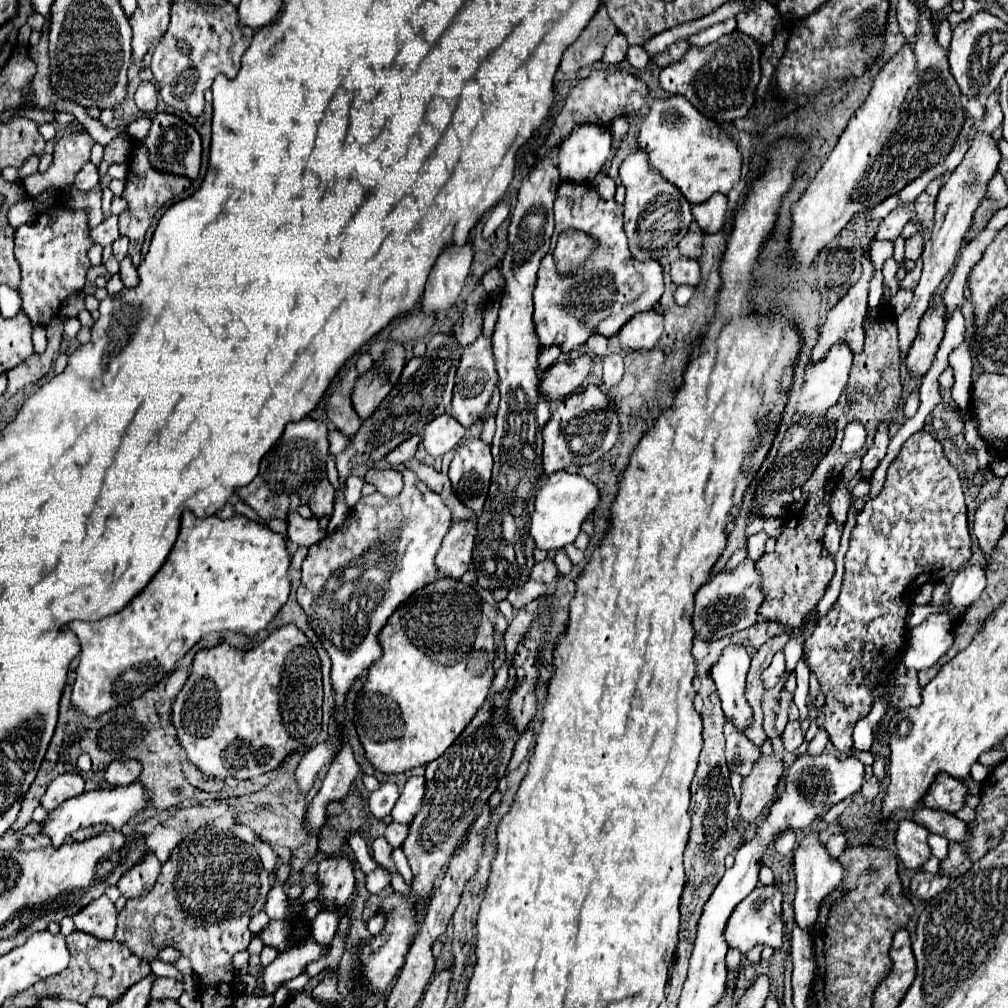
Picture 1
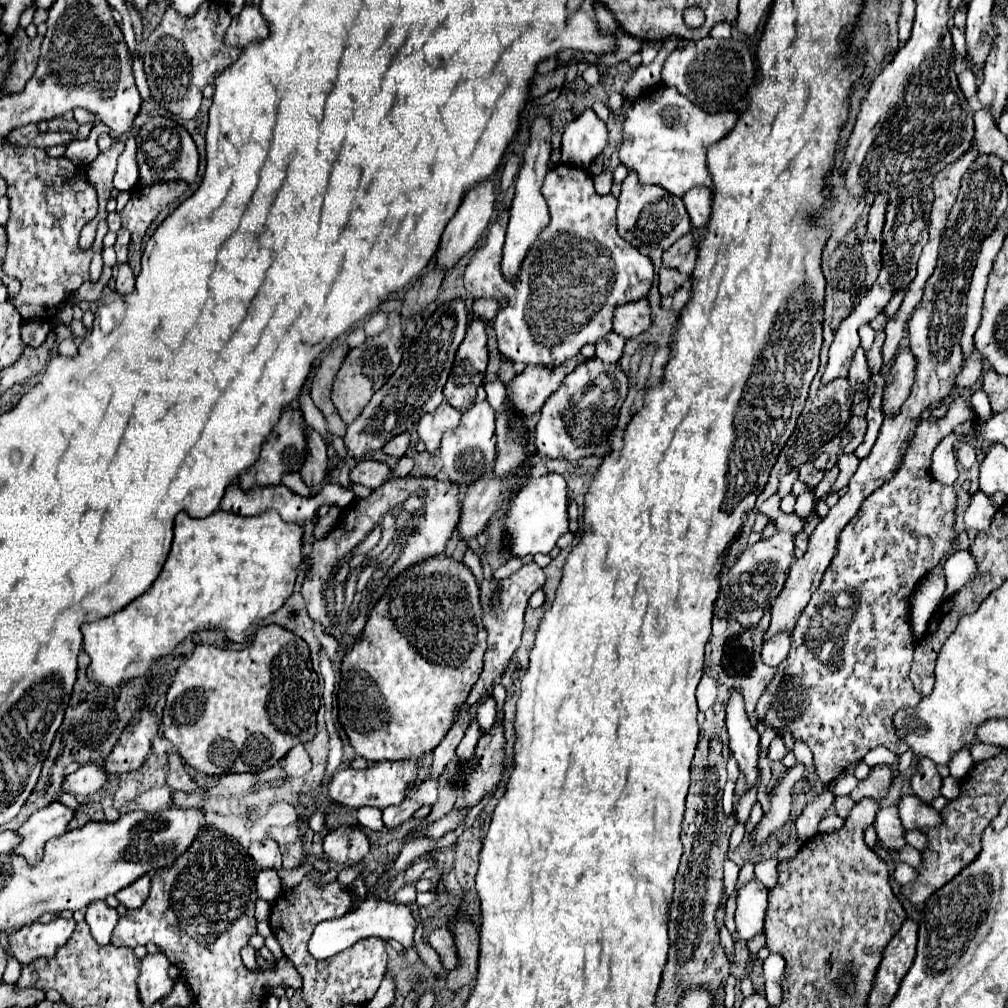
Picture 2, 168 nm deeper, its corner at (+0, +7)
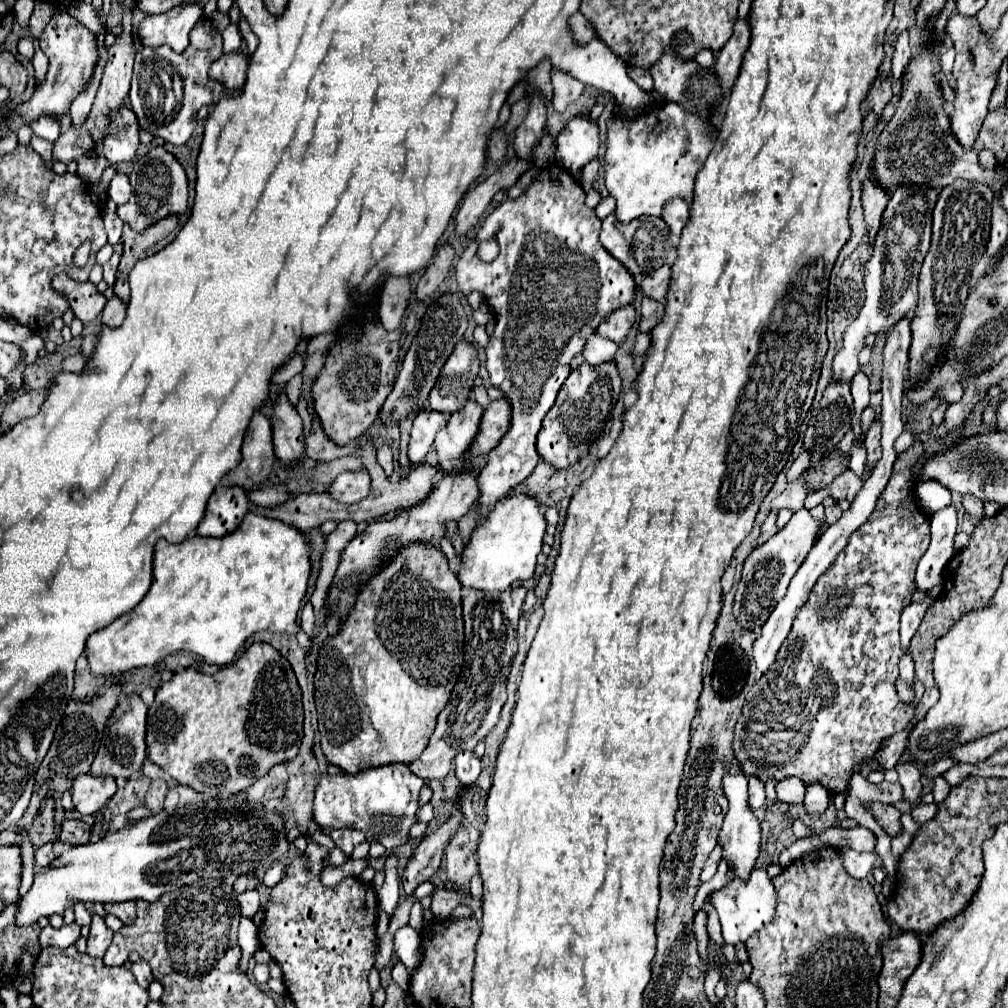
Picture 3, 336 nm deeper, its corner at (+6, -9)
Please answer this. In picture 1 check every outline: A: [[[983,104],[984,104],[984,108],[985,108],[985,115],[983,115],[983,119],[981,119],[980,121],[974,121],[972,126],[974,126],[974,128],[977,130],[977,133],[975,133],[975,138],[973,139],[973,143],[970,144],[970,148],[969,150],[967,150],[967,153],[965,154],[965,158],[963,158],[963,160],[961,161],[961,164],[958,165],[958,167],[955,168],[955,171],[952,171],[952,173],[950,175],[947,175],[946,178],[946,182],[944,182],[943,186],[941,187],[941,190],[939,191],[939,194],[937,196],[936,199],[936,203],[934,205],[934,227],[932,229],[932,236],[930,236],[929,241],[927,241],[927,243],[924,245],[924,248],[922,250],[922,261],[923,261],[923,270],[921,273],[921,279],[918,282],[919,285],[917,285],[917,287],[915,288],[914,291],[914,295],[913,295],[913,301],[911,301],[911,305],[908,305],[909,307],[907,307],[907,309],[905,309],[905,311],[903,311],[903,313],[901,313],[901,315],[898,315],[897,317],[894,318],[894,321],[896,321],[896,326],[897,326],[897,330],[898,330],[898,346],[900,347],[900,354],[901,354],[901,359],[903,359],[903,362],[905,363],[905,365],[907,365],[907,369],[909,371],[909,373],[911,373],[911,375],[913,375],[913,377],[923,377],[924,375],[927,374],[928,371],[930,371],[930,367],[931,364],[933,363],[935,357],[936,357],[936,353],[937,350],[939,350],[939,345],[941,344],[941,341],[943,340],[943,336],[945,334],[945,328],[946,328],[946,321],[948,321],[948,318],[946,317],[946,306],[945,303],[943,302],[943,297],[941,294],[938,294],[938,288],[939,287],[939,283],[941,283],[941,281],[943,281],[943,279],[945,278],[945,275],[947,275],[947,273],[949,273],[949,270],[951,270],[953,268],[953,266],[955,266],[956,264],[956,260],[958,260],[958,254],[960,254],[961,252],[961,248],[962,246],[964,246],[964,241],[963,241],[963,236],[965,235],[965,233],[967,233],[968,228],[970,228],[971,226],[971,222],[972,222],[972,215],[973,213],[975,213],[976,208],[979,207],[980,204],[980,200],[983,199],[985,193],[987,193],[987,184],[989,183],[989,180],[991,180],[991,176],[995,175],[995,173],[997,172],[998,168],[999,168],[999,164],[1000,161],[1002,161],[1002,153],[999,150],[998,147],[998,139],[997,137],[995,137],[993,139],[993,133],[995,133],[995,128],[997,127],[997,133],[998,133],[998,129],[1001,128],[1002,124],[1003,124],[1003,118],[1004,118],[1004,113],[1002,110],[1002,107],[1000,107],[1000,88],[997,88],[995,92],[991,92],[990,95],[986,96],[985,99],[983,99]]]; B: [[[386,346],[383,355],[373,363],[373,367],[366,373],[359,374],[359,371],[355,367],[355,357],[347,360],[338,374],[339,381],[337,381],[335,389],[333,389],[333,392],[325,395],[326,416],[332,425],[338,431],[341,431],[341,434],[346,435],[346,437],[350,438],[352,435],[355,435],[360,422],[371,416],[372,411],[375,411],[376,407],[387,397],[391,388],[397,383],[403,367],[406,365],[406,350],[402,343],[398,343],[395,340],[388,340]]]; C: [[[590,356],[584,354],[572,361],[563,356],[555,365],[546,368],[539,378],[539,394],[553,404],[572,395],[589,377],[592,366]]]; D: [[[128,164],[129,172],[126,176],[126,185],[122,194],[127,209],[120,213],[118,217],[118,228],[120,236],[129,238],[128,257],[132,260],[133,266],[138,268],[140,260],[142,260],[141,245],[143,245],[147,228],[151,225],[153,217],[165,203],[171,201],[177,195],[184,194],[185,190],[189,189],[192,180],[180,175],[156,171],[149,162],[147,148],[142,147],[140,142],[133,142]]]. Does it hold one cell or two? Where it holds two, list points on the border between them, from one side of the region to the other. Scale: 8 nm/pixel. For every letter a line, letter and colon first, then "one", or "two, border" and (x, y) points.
A: two, border (936, 292), (920, 318), (916, 334), (903, 359)
B: two, border (359, 374), (351, 388), (350, 402), (352, 409), (361, 420)
C: one
D: one

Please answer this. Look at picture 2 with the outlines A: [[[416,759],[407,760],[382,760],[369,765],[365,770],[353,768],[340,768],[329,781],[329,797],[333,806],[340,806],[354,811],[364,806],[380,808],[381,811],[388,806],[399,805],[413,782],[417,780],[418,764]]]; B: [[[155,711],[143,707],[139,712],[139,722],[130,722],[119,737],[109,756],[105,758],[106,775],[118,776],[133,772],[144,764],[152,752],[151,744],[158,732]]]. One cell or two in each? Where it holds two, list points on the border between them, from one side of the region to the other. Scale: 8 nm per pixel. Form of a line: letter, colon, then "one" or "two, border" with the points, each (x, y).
A: one
B: one

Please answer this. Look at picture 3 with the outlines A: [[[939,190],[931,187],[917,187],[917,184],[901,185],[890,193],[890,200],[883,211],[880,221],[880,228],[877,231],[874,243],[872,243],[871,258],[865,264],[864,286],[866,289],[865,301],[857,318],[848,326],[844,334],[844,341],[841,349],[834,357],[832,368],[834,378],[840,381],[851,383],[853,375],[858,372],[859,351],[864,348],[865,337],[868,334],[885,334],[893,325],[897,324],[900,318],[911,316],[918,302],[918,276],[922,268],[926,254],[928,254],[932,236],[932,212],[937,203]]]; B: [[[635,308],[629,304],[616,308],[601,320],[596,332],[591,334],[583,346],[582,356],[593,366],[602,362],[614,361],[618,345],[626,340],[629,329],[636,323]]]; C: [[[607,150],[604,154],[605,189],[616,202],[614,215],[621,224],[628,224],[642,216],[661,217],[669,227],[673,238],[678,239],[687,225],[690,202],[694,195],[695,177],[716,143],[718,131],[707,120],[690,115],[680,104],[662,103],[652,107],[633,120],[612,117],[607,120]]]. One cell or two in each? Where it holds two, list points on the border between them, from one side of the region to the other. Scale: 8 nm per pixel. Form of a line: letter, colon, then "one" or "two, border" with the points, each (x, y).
A: one
B: two, border (596, 330), (600, 335), (618, 344)
C: two, border (689, 202), (682, 197), (672, 197), (663, 206), (660, 216)

